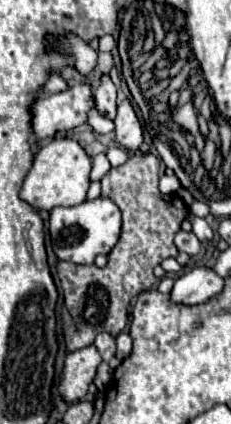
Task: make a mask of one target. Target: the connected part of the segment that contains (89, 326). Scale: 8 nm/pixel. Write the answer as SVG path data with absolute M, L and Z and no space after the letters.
M131 153L121 167L111 169L101 179L101 197L111 199L121 209L121 235L117 245L107 255L105 267L75 265L69 261L57 263L65 307L71 315L71 327L67 327L63 333L67 353L91 345L97 333L117 337L121 331L125 331L131 299L141 291L147 291L157 281L153 267L167 257L177 257L173 237L189 209L177 195L173 195L173 199L163 199L157 183L159 159L153 153Z

